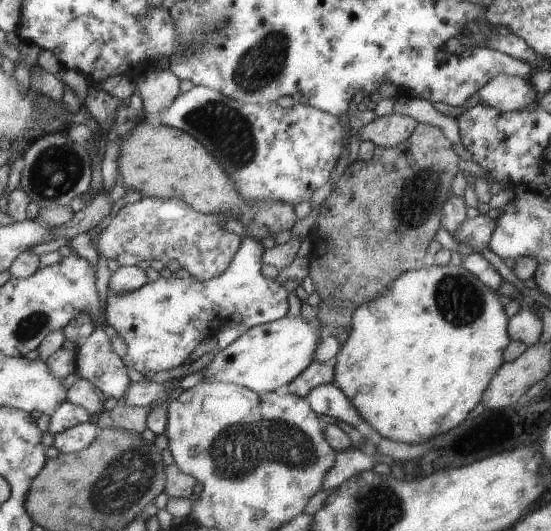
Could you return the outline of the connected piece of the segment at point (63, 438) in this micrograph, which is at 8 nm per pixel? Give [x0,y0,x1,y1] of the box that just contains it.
[52,420,102,453]

